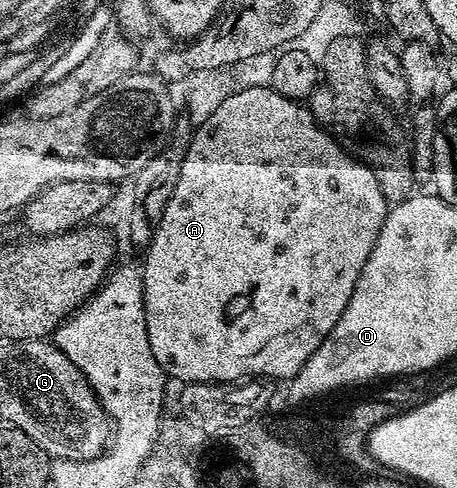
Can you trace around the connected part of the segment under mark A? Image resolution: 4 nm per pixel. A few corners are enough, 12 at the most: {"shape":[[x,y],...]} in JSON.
{"shape":[[269,86],[196,127],[144,251],[178,383],[292,380],[385,223]]}

